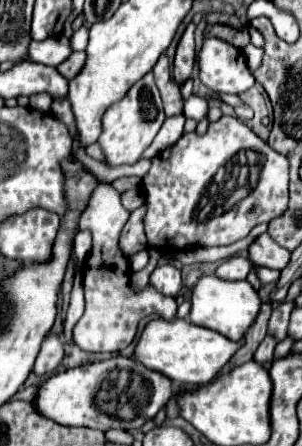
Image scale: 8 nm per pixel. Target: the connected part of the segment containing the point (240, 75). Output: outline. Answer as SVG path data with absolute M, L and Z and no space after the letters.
M204 39L198 51L198 77L210 91L236 93L248 91L254 77L246 65L246 55L220 39Z

